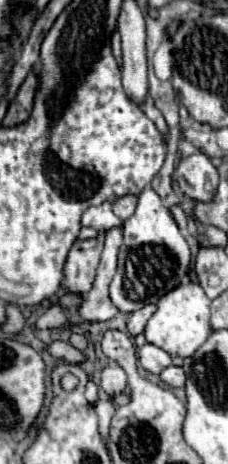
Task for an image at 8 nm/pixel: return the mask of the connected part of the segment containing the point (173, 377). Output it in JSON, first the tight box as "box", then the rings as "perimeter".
{"box":[160,366,186,388],"perimeter":[[[168,366],[162,374],[160,374],[160,380],[164,384],[168,384],[170,388],[184,388],[184,382],[186,382],[186,376],[184,376],[184,370],[178,368],[178,366]]]}

